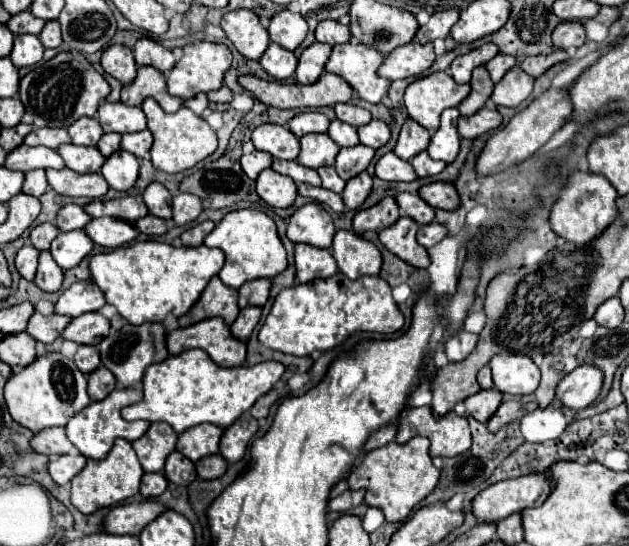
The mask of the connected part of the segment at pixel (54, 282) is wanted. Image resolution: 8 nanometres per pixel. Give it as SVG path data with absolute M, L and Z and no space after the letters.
M41 251L41 255L39 255L39 269L35 275L35 283L39 289L43 289L47 293L59 291L59 287L63 283L63 269L55 263L55 259L51 257L49 251Z

